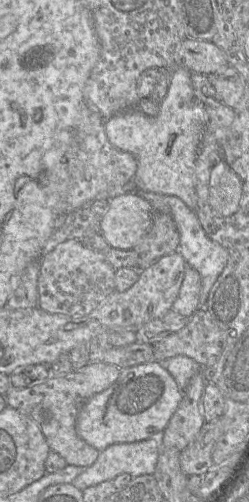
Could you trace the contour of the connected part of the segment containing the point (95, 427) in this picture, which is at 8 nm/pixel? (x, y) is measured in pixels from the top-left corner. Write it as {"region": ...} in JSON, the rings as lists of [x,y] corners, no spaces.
{"region":[[[157,360],[122,368],[118,378],[111,386],[93,395],[83,405],[77,416],[76,432],[81,439],[99,451],[116,443],[130,443],[148,438],[156,439],[159,441],[160,454],[163,431],[181,402],[182,396],[183,391],[175,379]]]}

